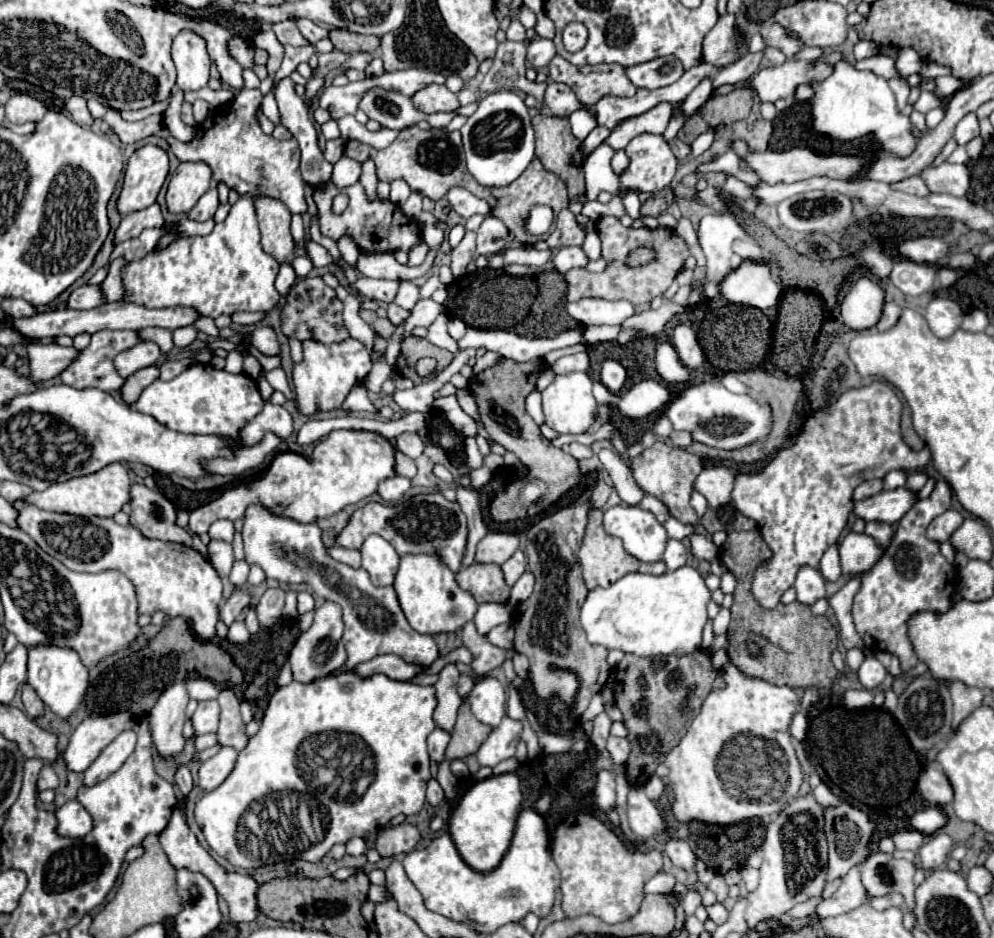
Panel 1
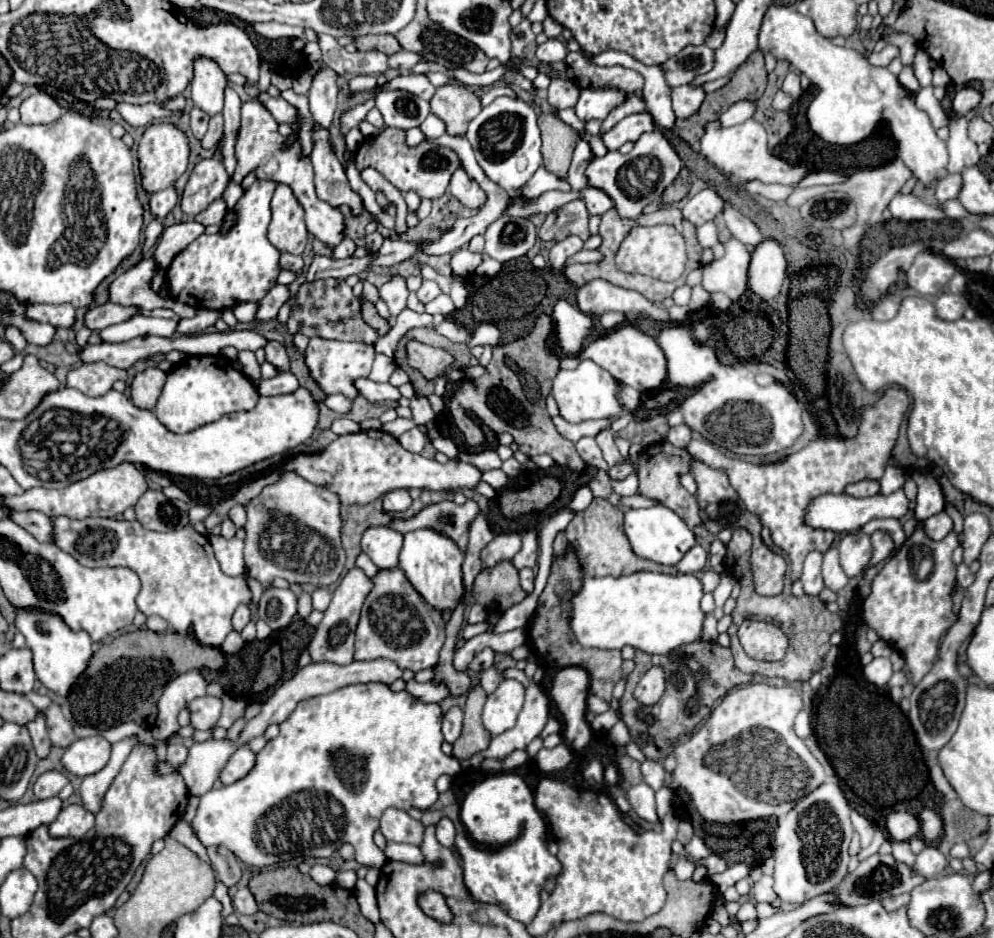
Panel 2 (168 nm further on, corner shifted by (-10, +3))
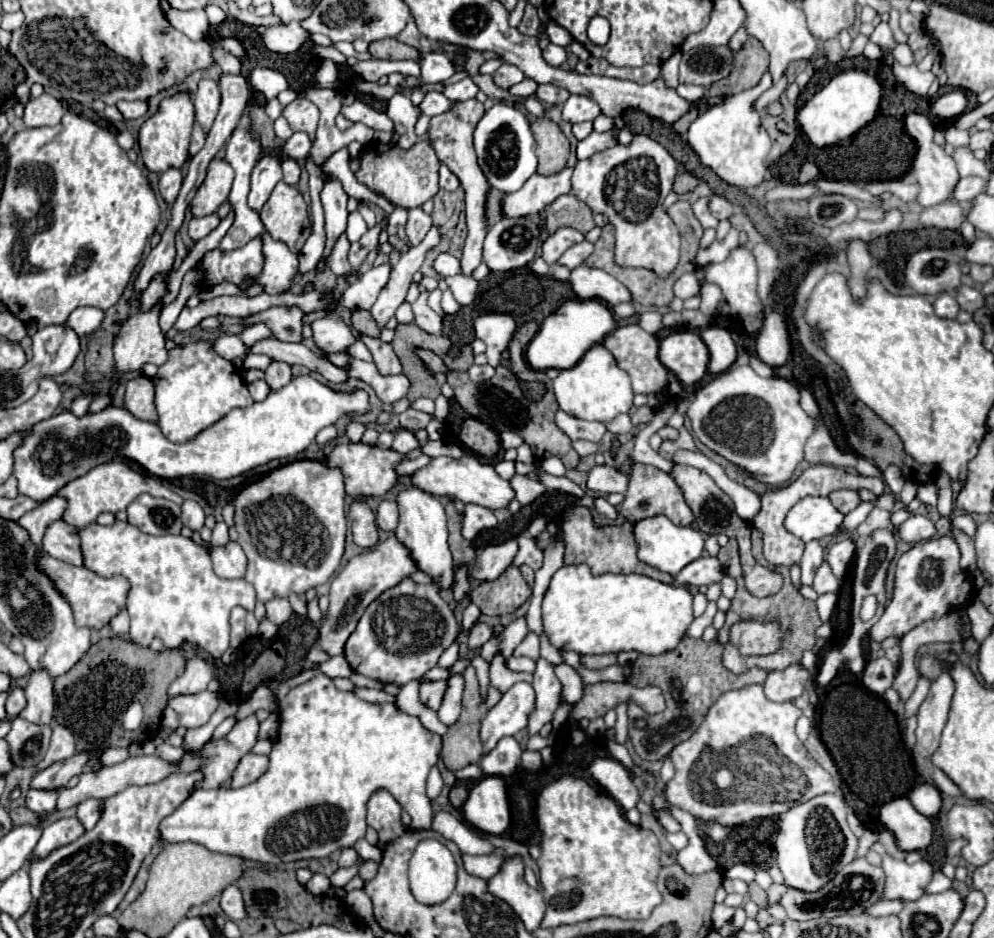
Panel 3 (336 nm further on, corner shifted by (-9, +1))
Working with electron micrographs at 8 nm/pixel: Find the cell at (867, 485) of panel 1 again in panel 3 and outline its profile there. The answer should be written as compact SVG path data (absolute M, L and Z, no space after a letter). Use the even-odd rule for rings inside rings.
M834 490L828 494L828 498L838 508L838 512L842 512L842 514L852 512L860 504L860 498L854 490Z

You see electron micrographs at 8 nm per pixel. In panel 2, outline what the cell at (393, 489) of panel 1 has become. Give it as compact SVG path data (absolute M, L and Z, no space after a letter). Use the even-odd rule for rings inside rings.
M401 488L401 490L391 490L383 496L383 508L387 512L403 512L411 506L411 496L409 496L409 490Z

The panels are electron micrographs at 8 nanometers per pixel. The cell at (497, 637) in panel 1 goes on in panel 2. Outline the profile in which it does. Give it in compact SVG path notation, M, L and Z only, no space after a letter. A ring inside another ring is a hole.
M485 648L483 652L479 652L479 654L473 658L473 662L471 662L469 670L481 672L481 670L487 670L487 668L491 668L491 666L493 666L493 656L495 656L495 652L493 652L491 648Z

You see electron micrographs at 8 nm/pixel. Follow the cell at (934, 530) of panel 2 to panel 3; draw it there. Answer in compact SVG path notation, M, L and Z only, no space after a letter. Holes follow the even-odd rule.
M912 514L904 524L900 524L896 528L898 536L908 542L908 544L920 544L924 540L928 540L936 528L934 528L934 522L928 520L926 516L918 516L918 514Z

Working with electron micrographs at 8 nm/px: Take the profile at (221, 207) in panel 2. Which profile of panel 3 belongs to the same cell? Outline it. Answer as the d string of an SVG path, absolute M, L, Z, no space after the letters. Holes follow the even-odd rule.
M210 214L210 216L202 216L202 218L192 218L190 224L188 224L188 234L190 234L192 242L198 242L200 238L208 236L218 224L220 224L218 214Z

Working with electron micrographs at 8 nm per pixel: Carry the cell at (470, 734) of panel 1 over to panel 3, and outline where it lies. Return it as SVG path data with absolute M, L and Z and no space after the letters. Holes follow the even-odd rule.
M472 666L466 668L464 682L466 684L464 684L464 698L462 698L462 714L442 738L440 758L450 772L456 772L482 758L482 744L478 732L488 708L480 698L478 678Z

